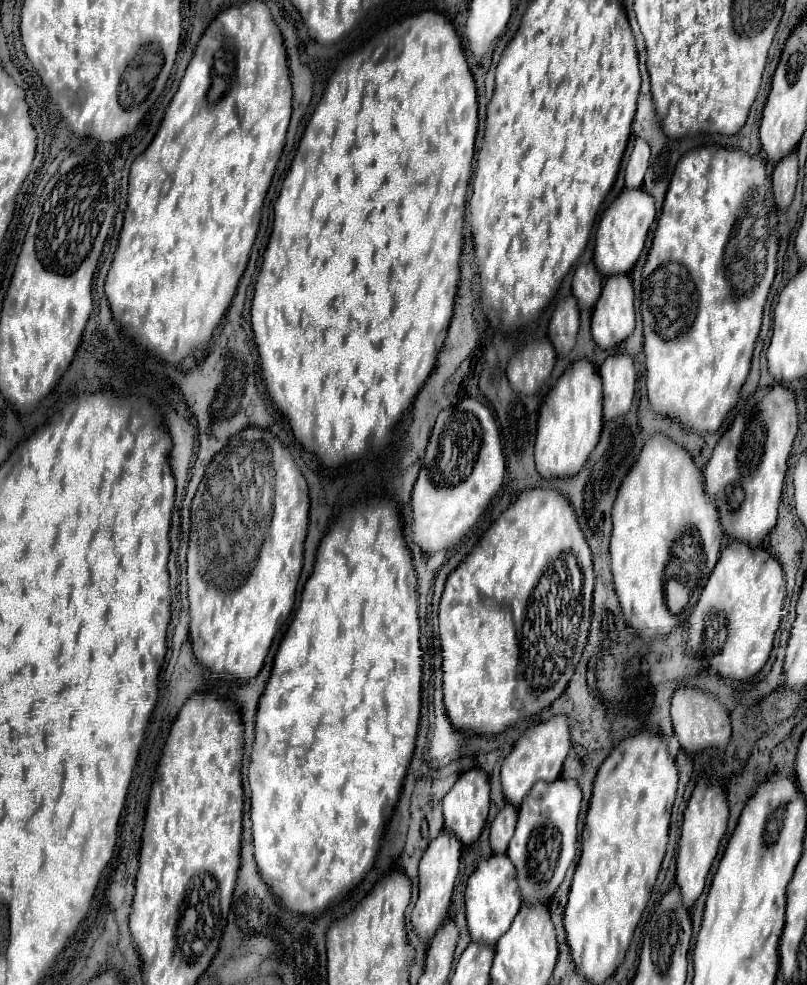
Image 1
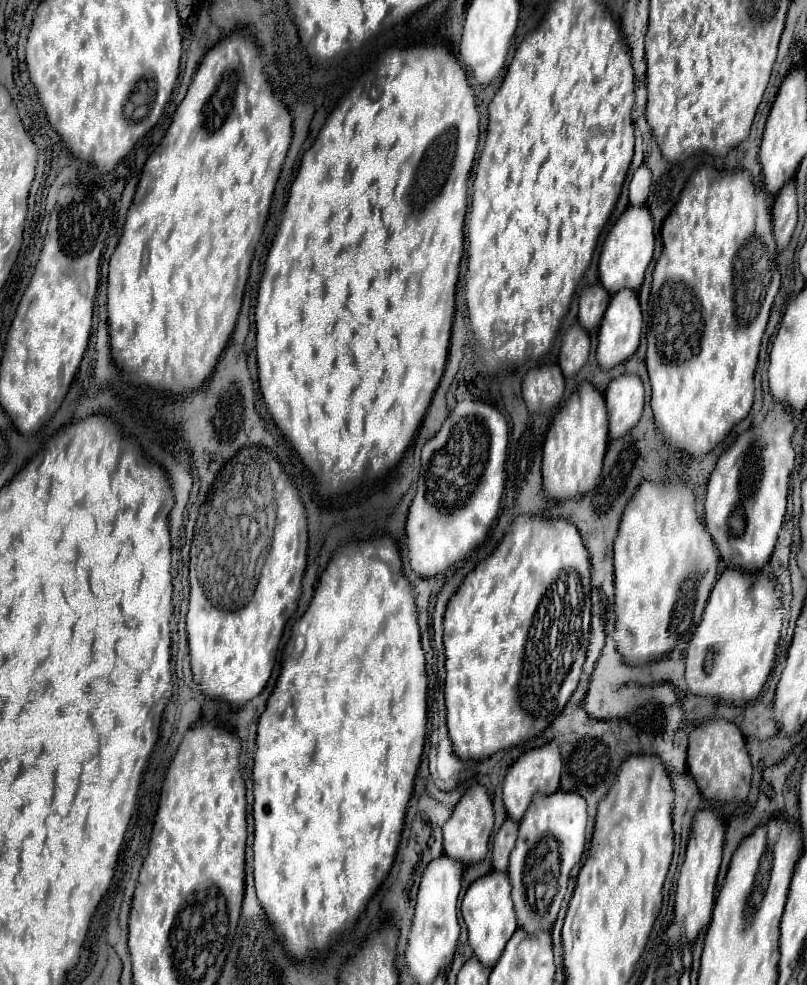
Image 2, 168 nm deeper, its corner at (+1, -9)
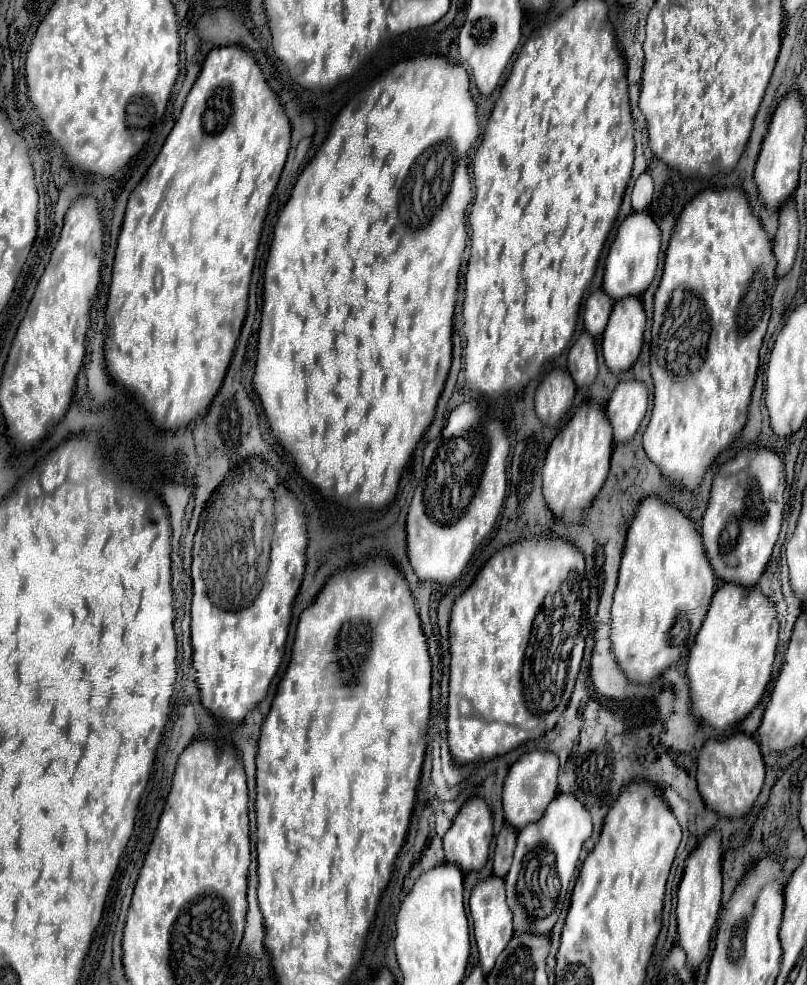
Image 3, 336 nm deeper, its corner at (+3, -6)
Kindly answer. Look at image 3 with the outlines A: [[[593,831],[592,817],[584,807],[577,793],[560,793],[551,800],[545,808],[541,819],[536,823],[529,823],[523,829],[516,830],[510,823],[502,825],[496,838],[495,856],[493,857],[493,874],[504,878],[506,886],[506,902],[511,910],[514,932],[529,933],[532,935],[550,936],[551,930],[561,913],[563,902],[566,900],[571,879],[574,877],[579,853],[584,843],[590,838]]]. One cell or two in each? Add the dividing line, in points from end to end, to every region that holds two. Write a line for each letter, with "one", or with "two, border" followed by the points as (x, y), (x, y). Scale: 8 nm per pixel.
A: two, border (518, 830), (516, 832), (515, 848), (510, 867), (505, 877)

